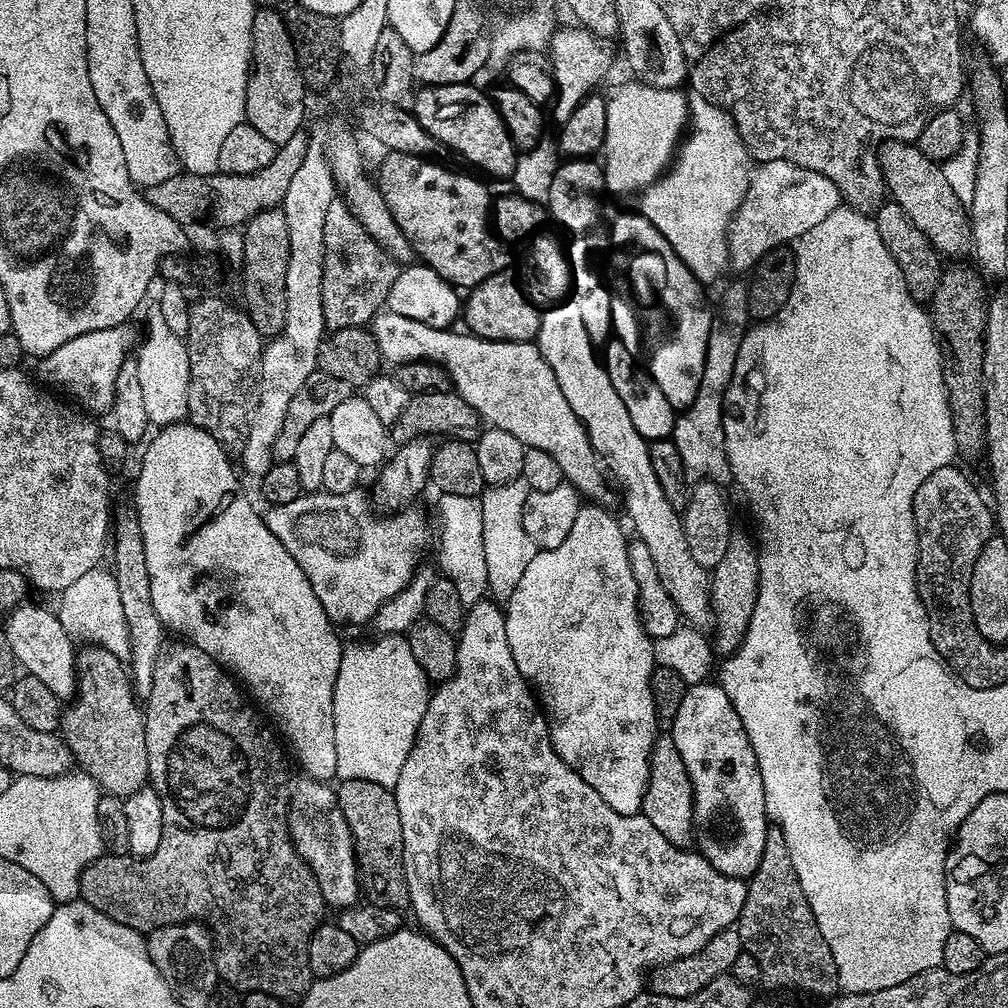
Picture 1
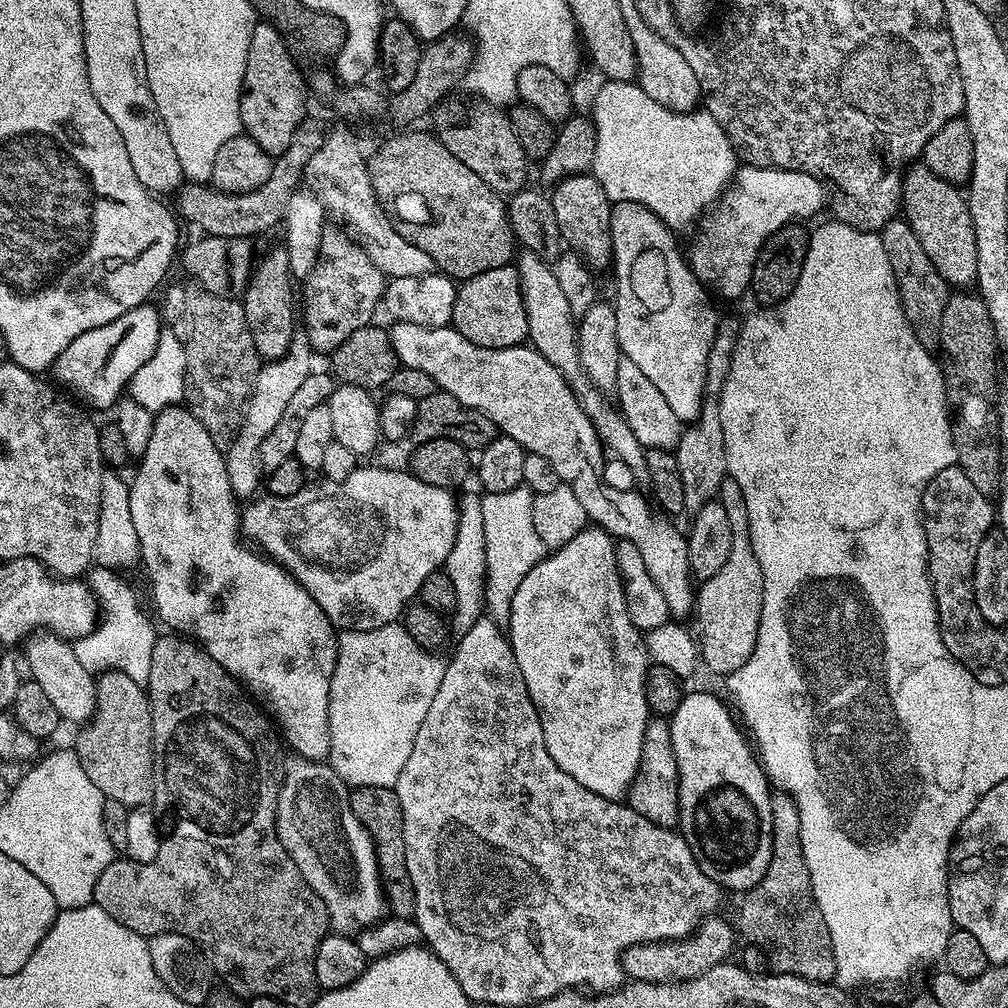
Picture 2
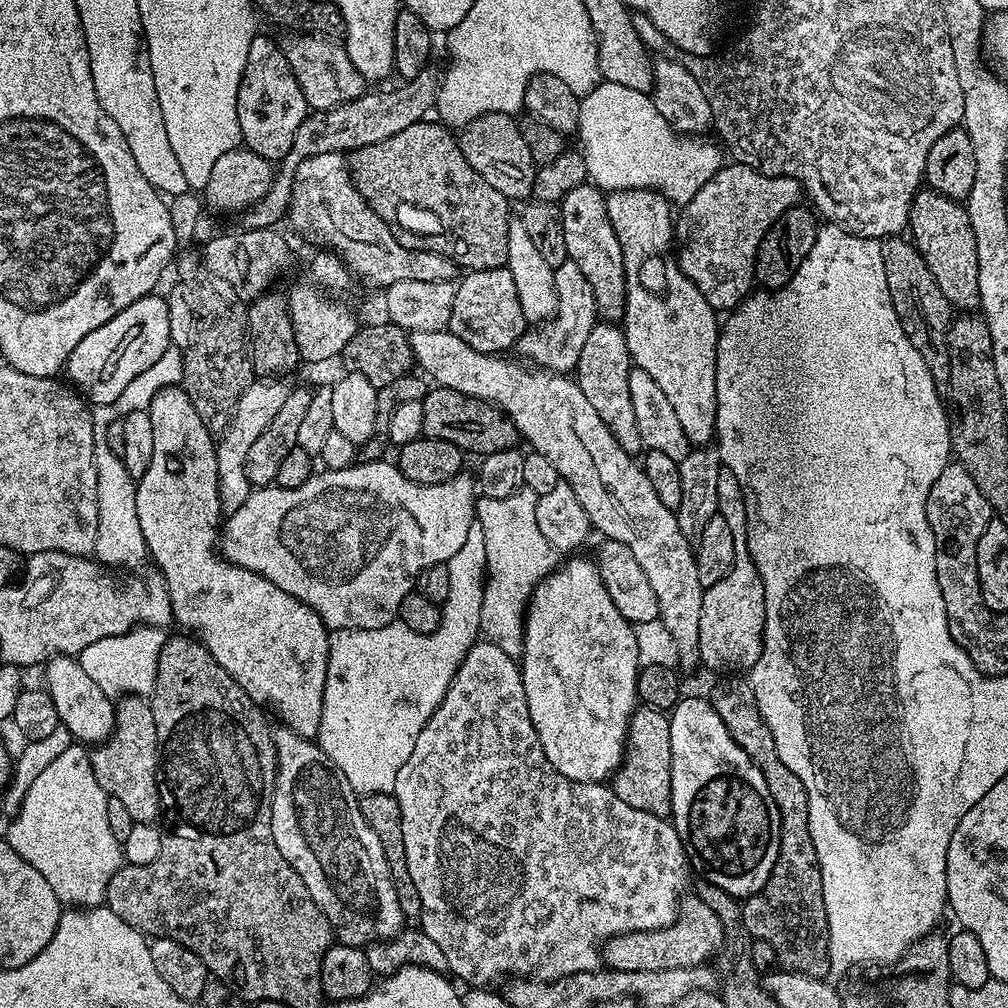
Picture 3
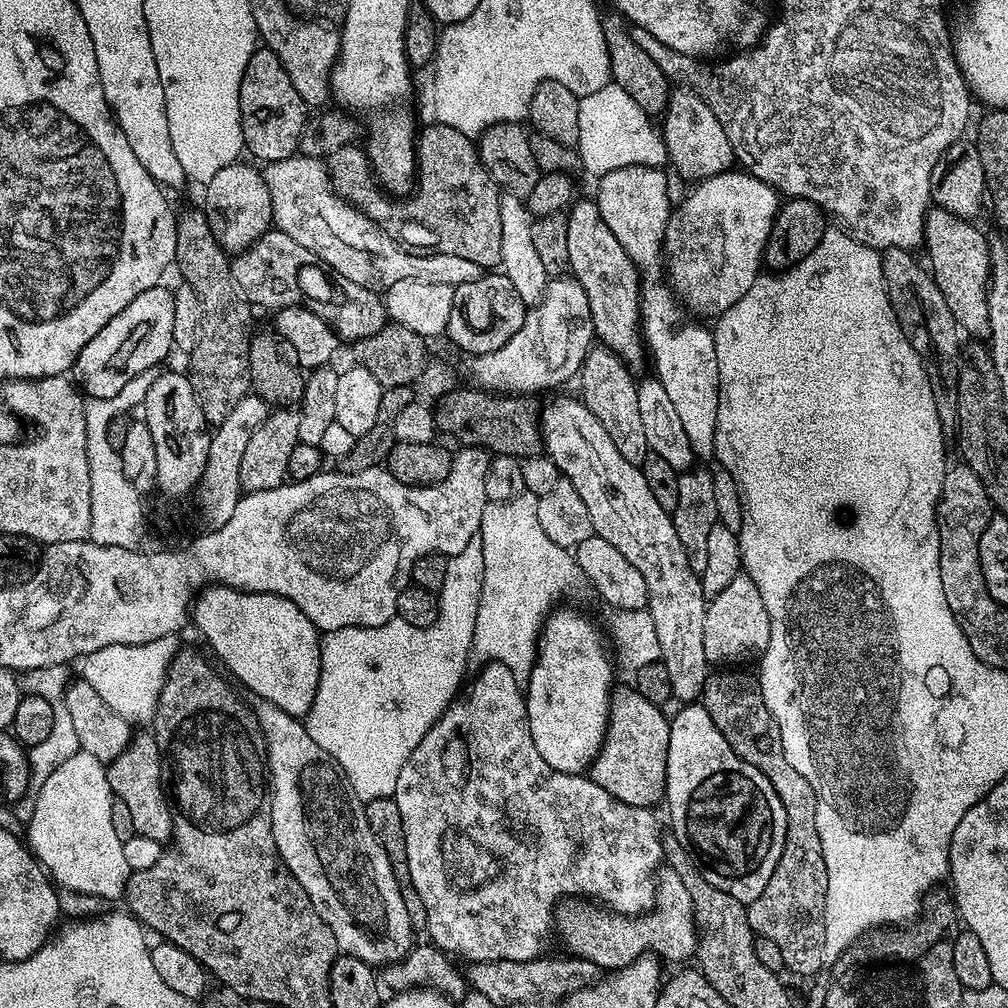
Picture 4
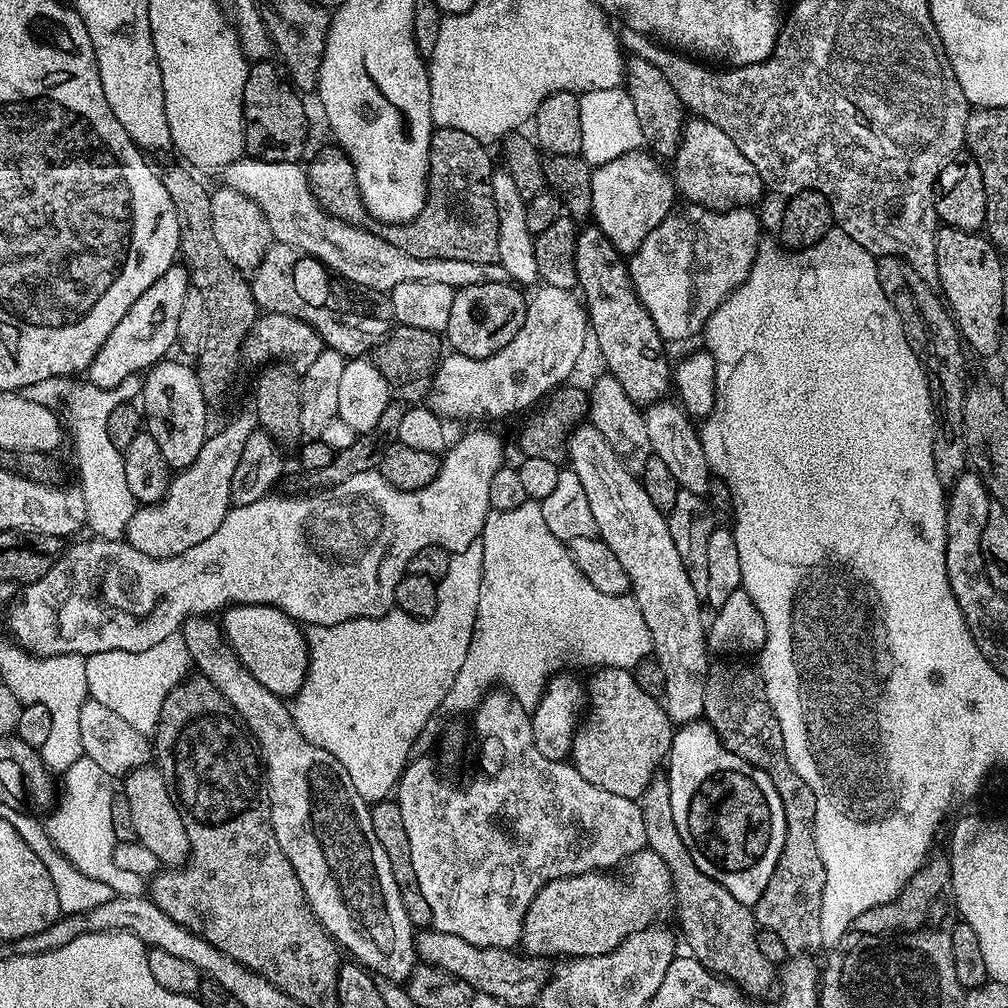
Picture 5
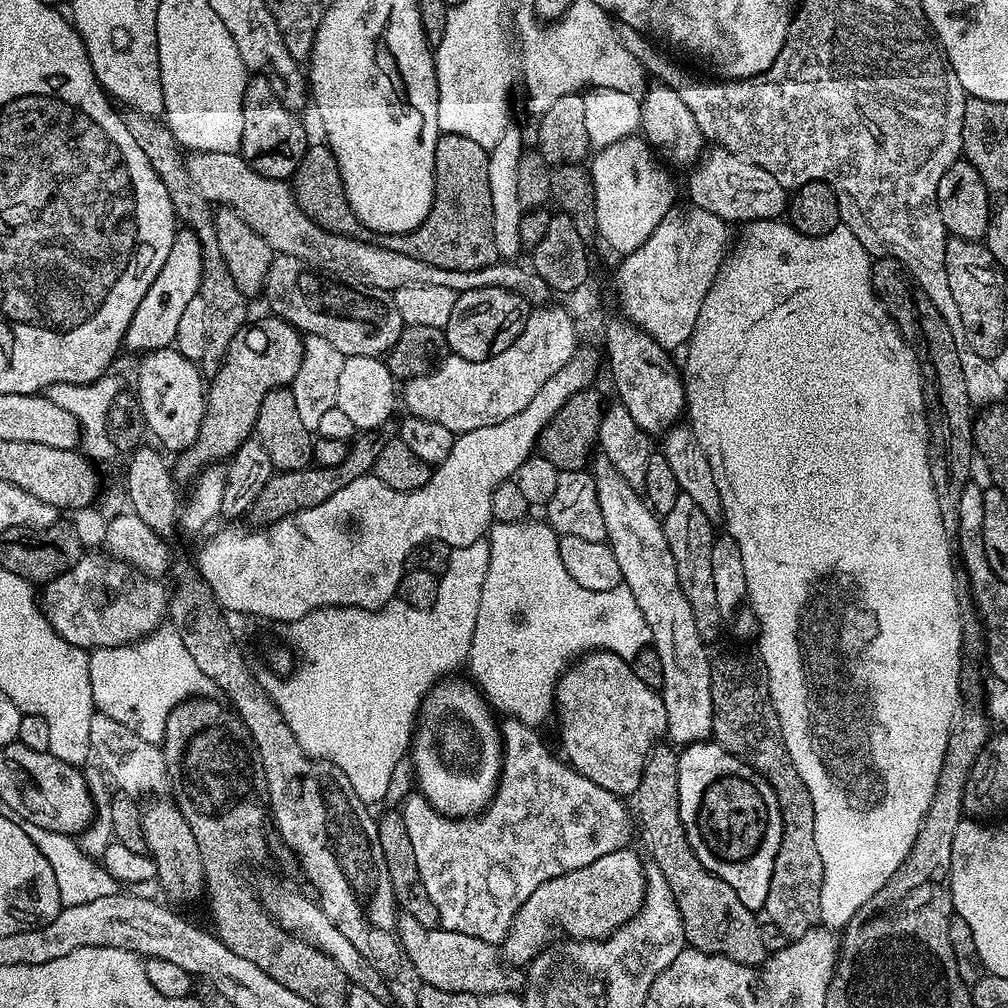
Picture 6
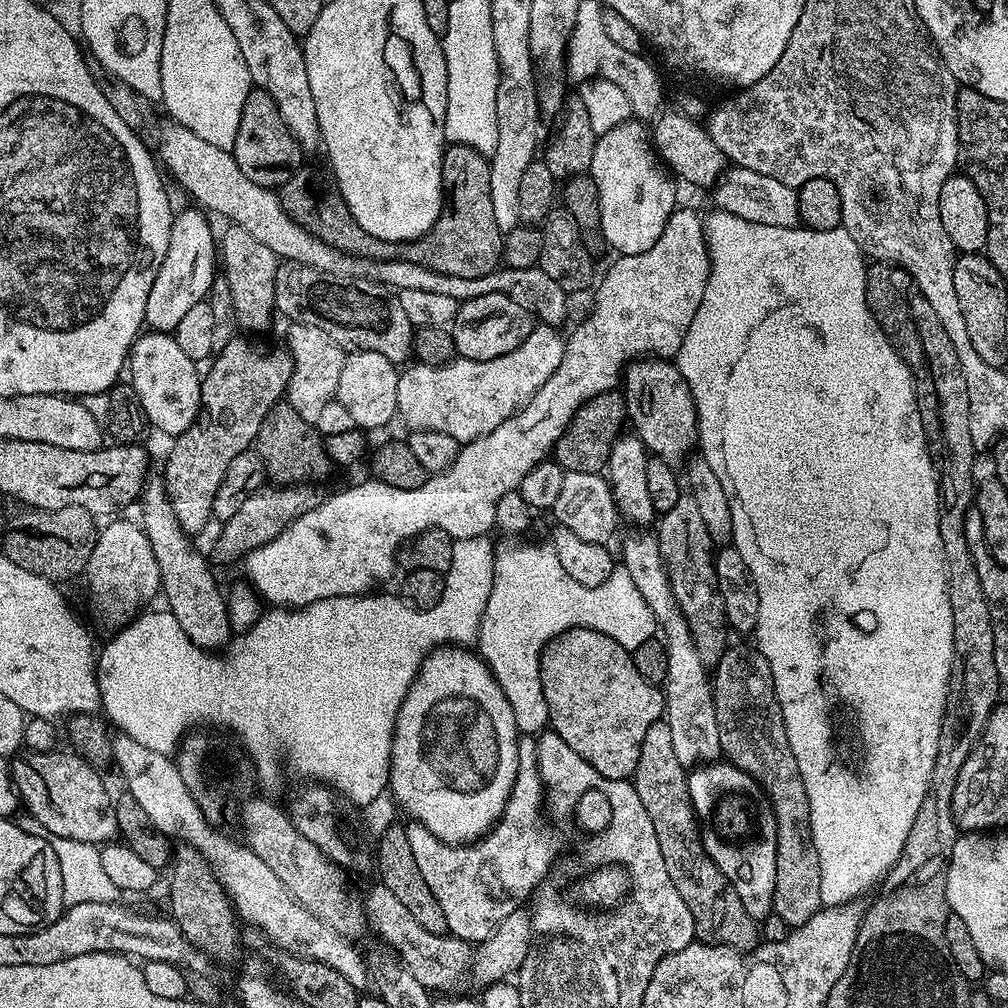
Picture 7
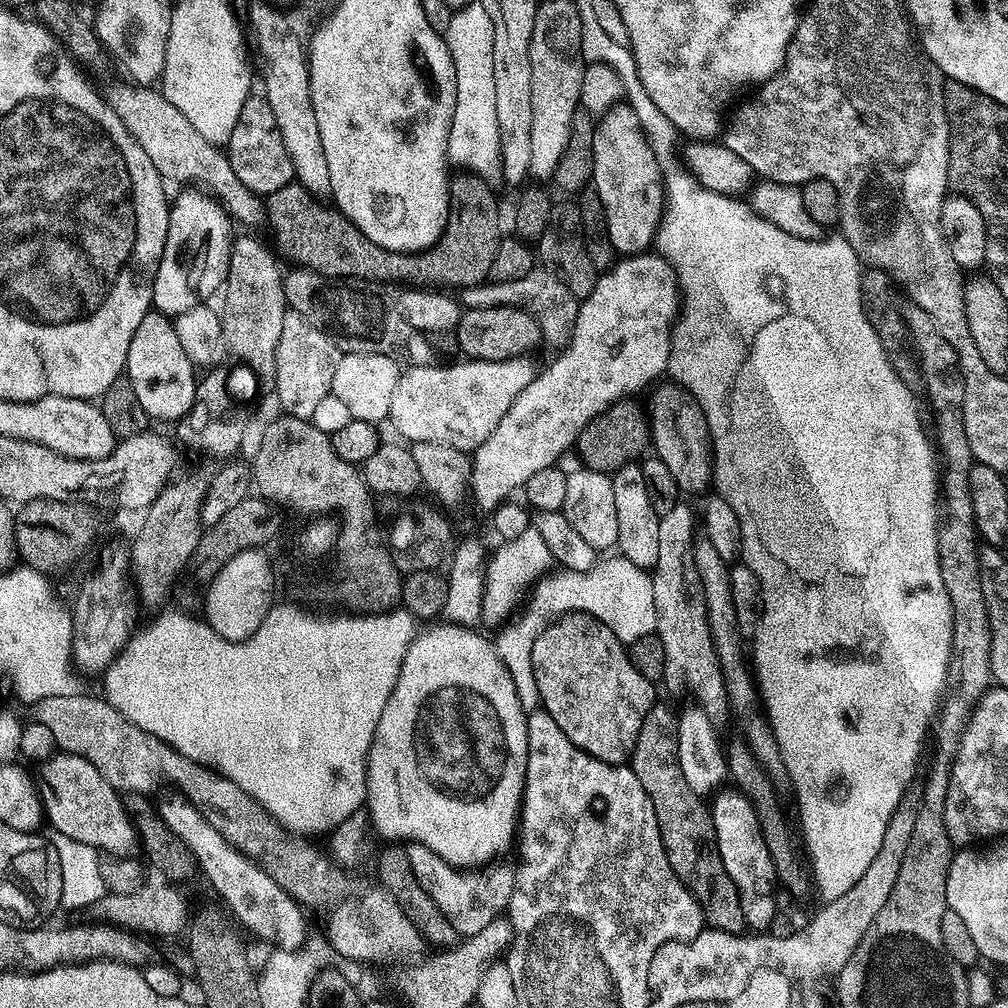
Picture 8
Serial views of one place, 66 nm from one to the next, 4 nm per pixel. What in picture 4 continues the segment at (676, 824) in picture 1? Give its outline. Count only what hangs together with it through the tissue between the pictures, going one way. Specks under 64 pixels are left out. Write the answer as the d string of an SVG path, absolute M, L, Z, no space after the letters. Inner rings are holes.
M628 686L628 688L617 687L612 693L612 705L608 711L608 733L604 735L604 744L600 747L600 753L592 760L592 767L590 769L590 779L598 786L602 786L602 790L606 790L606 794L610 794L614 798L618 798L618 802L626 802L626 806L638 806L639 808L657 807L656 803L665 799L666 793L664 787L666 786L666 762L668 761L668 751L670 750L670 720L666 715L664 717L665 709L661 705L654 702L646 702L646 698L642 698L642 694L636 691L635 687Z

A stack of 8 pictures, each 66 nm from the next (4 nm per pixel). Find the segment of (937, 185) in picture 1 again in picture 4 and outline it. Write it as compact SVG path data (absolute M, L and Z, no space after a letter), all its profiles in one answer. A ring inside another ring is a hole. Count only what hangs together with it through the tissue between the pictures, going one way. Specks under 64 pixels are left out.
M929 207L922 248L928 251L927 267L938 290L942 290L942 298L946 298L946 306L950 306L950 314L954 314L957 329L964 334L969 332L972 335L969 337L984 338L990 330L990 309L986 306L990 282L989 237L983 236L974 225L972 220L950 214L950 210Z

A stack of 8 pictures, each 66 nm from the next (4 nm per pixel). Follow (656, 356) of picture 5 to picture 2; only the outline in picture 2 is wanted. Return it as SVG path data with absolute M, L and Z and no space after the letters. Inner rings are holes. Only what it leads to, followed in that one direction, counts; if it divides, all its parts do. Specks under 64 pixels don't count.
M588 172L568 176L555 185L550 192L554 206L554 218L558 218L558 230L563 243L575 252L589 268L607 269L612 263L612 217L613 201L608 199L606 190L598 182L598 178Z

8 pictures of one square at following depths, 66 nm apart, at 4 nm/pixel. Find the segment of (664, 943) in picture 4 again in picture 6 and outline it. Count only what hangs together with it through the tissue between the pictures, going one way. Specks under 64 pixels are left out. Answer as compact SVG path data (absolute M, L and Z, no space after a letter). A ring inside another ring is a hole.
M632 846L614 850L610 854L602 854L602 858L594 858L590 866L582 866L578 870L570 870L558 878L550 878L518 906L518 914L514 914L514 922L510 926L508 936L502 942L502 955L506 964L513 968L523 969L532 963L538 954L553 943L557 935L556 928L564 928L563 935L574 940L605 940L614 930L618 930L630 918L640 913L644 901L644 891L648 883L644 877L645 861L640 860Z

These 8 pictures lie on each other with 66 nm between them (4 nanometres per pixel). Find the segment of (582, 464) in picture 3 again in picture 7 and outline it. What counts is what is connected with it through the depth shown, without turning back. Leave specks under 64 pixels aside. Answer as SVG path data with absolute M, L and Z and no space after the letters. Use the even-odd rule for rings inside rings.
M640 530L637 536L628 536L624 540L624 560L622 566L634 578L634 584L646 598L646 606L656 619L656 626L668 659L668 678L662 685L664 694L664 716L670 726L670 739L674 741L674 755L678 762L686 766L696 766L701 762L712 762L721 755L718 742L718 718L714 710L712 681L709 669L698 654L696 643L692 641L692 631L684 611L676 601L674 590L670 586L668 571L660 553L660 544L655 535Z

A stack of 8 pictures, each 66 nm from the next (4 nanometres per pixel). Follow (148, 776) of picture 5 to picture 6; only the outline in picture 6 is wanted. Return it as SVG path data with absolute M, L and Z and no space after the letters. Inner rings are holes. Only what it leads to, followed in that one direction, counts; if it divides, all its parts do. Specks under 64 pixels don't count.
M152 798L140 809L140 832L144 835L144 845L156 867L156 880L161 889L168 892L167 899L181 900L188 904L205 895L204 863L198 846L198 838L194 838L194 830L190 830L190 822L181 814L171 799Z

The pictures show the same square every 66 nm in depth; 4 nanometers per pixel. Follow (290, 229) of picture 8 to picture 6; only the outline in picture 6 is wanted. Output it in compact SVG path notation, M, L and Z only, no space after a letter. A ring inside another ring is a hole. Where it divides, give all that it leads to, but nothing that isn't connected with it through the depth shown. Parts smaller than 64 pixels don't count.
M441 134L436 143L436 197L430 214L412 232L379 233L380 247L394 250L394 254L407 254L410 258L418 258L418 262L430 262L430 266L442 266L442 270L478 270L482 266L497 263L501 257L498 254L498 246L494 246L488 153L489 149L478 146L478 142L470 138L462 138L462 134ZM313 143L308 147L298 170L290 177L292 193L296 195L298 206L327 232L333 232L339 236L354 236L357 240L371 241L374 233L363 227L354 214L354 210L350 210L350 202L346 198L346 190L334 154L328 149L327 143L319 143Z

